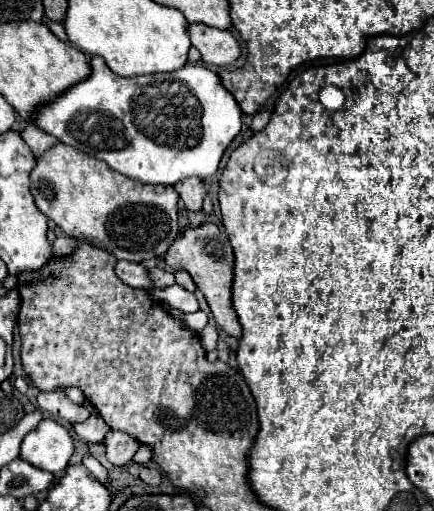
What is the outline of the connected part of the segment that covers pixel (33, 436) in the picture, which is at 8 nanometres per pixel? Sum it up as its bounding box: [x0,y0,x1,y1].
[19,419,73,475]

